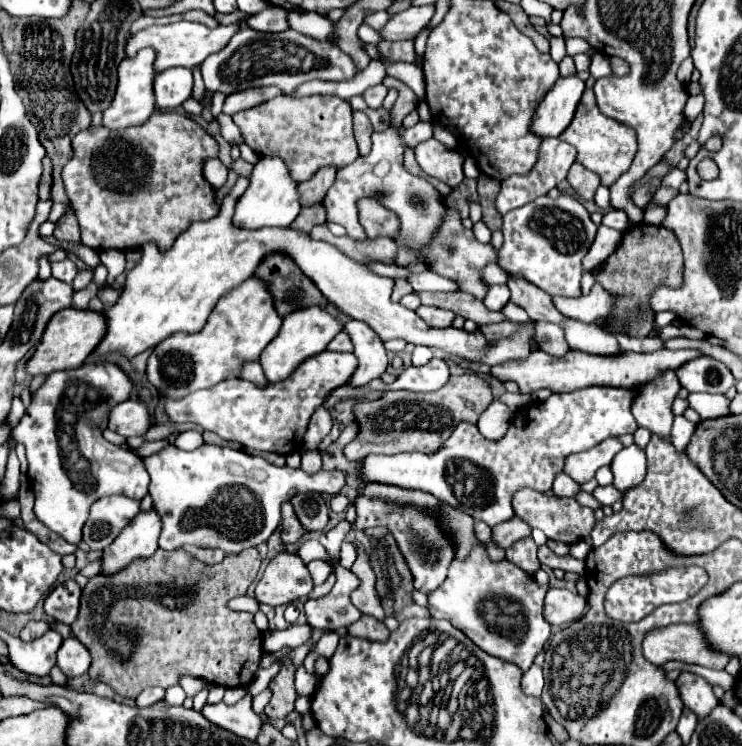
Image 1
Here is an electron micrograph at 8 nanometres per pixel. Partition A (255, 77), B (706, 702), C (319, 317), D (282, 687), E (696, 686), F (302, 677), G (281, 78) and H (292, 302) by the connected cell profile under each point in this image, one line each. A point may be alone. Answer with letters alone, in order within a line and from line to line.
A G
B E
C
D
F
H

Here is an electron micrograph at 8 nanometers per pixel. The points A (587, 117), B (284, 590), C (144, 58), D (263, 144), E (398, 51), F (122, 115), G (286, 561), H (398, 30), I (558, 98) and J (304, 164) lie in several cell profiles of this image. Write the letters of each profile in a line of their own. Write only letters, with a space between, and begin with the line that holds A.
A
B G
C F
D J
E
H
I

